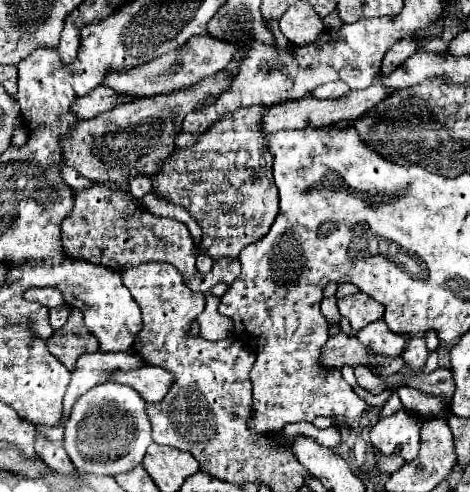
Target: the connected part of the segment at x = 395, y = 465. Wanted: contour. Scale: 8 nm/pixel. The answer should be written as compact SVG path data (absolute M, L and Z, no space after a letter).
M374 454L376 462L378 462L378 470L384 474L394 474L397 470L404 466L404 460L400 458L400 454Z

